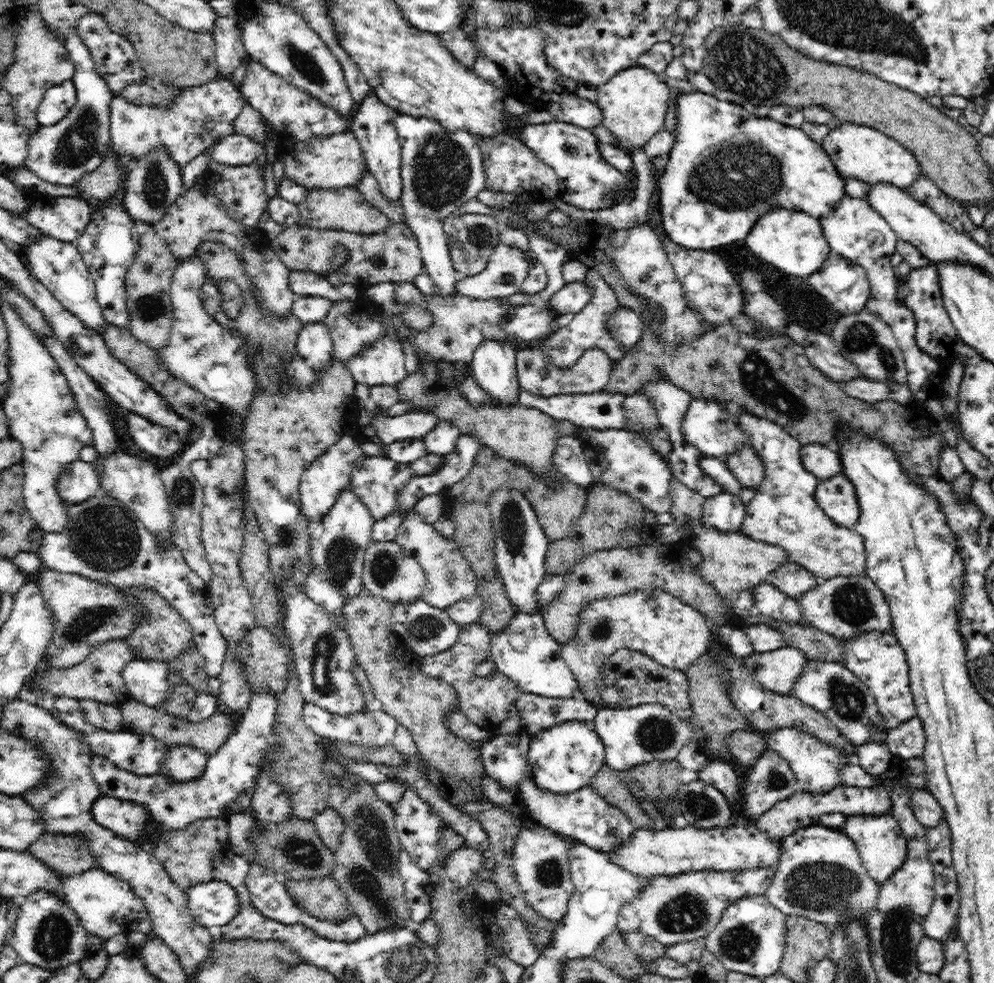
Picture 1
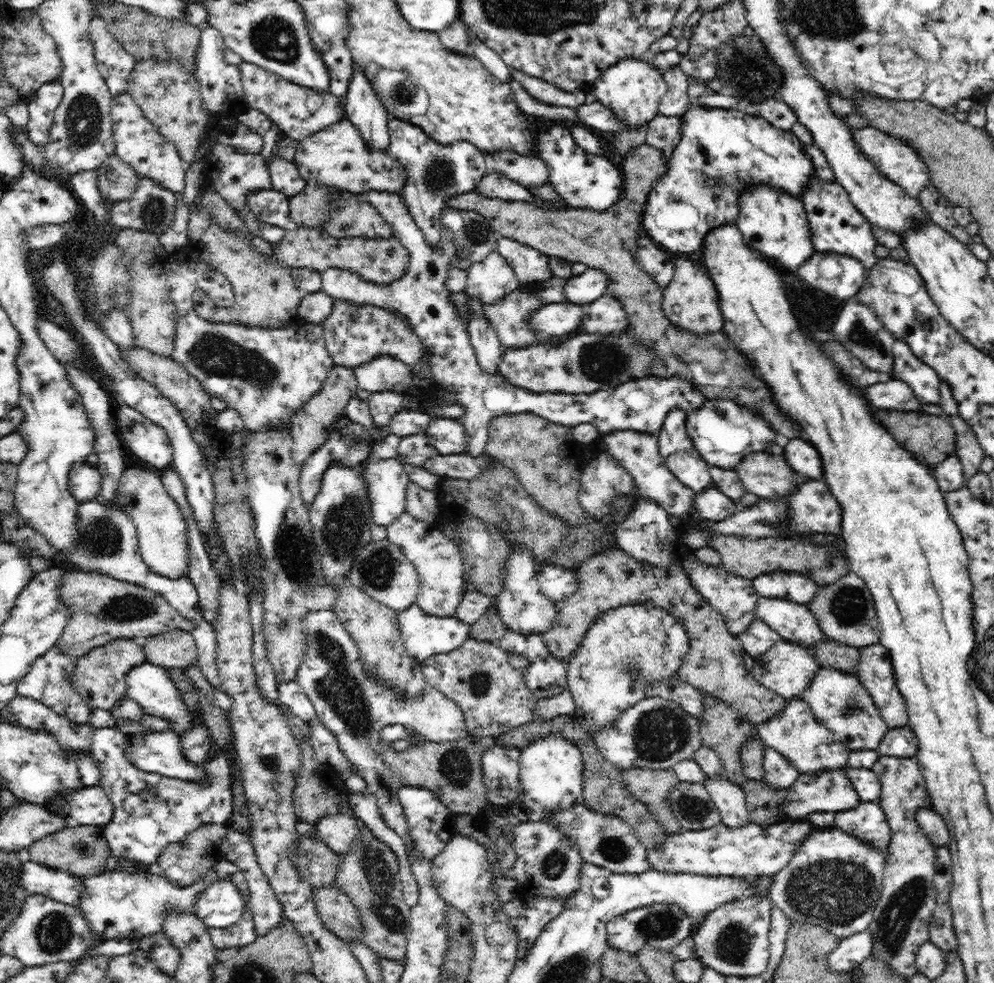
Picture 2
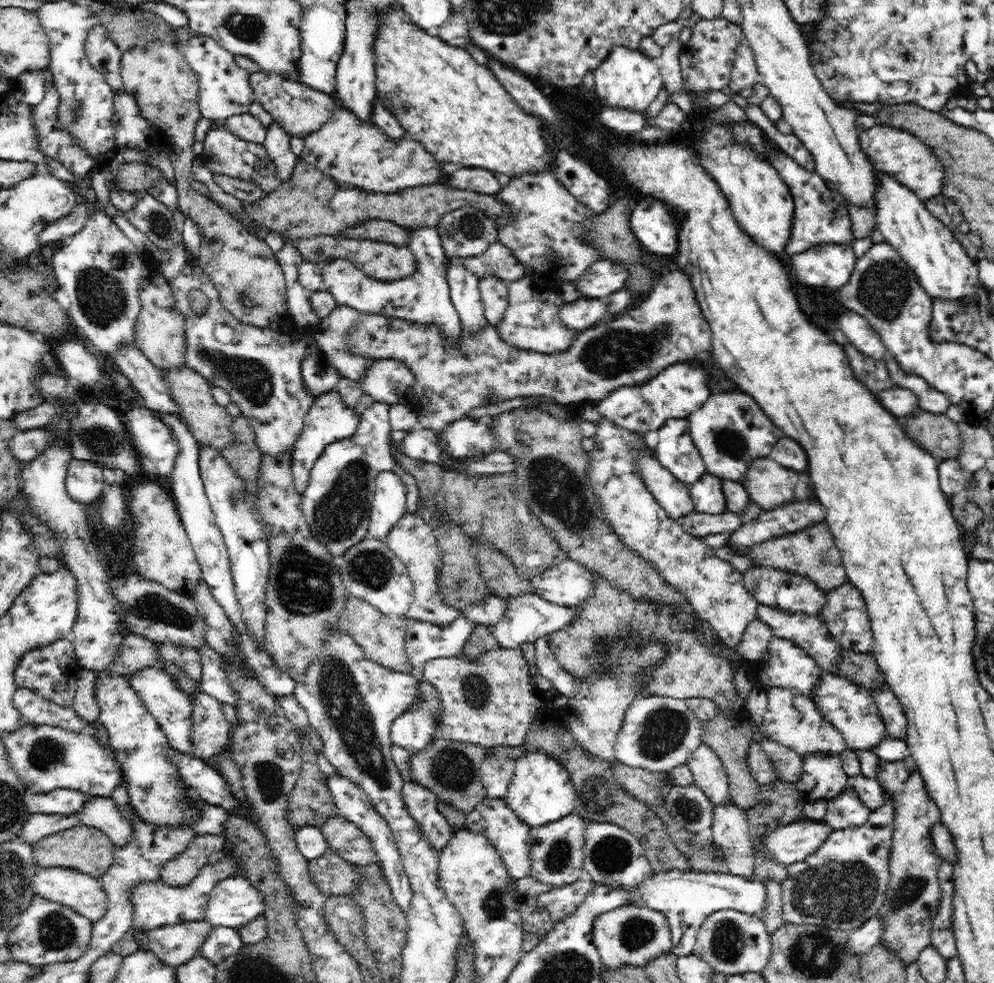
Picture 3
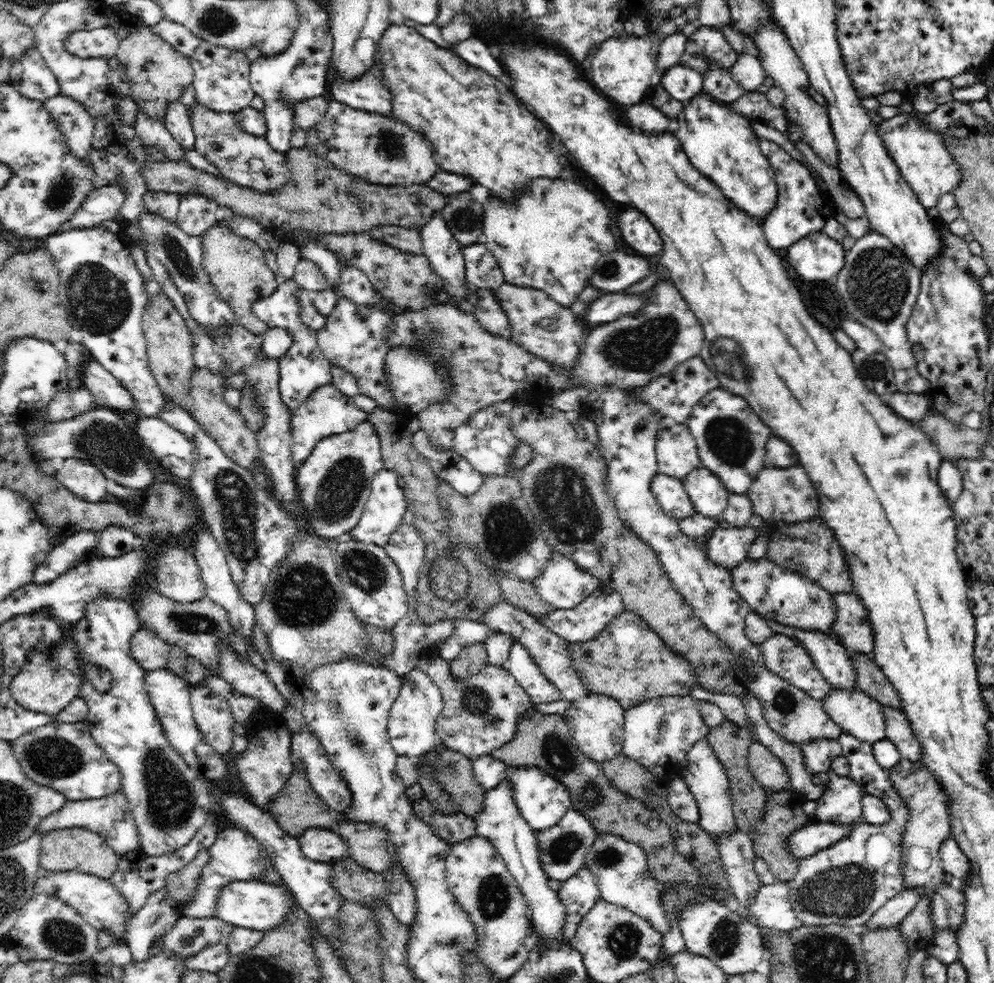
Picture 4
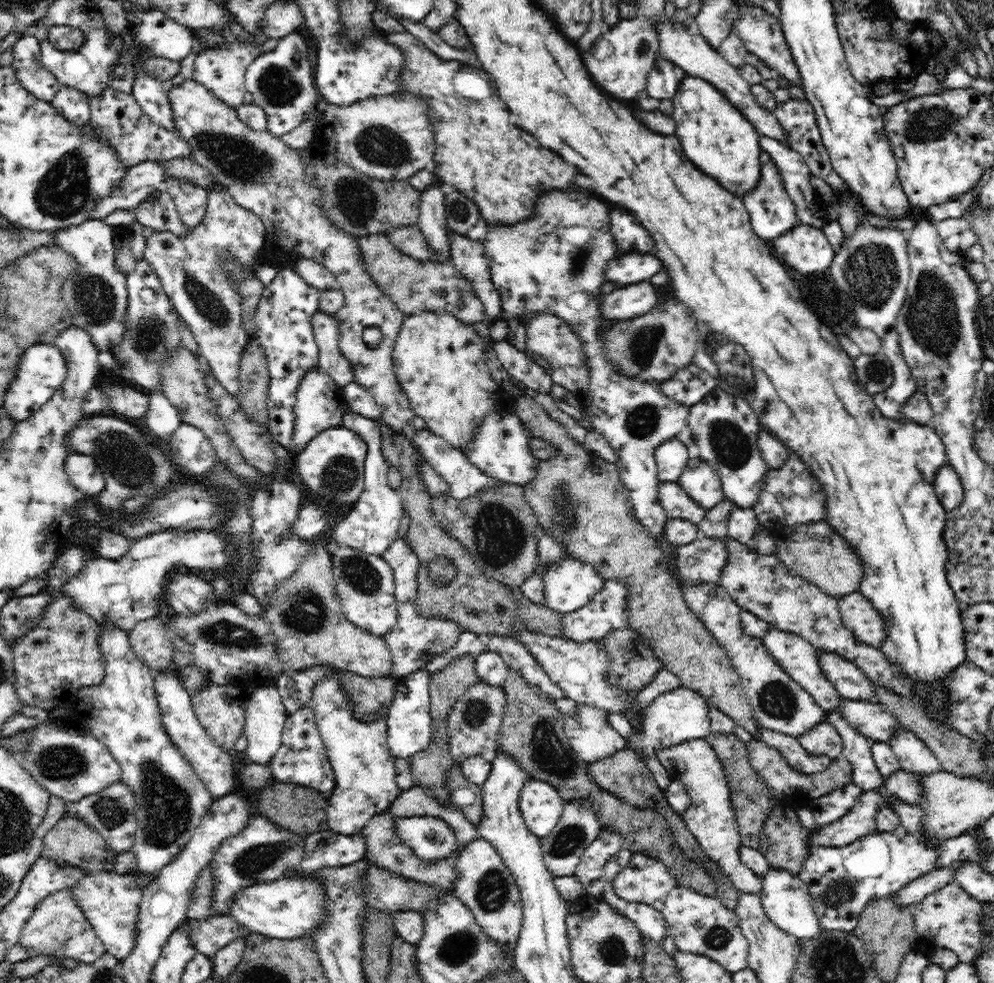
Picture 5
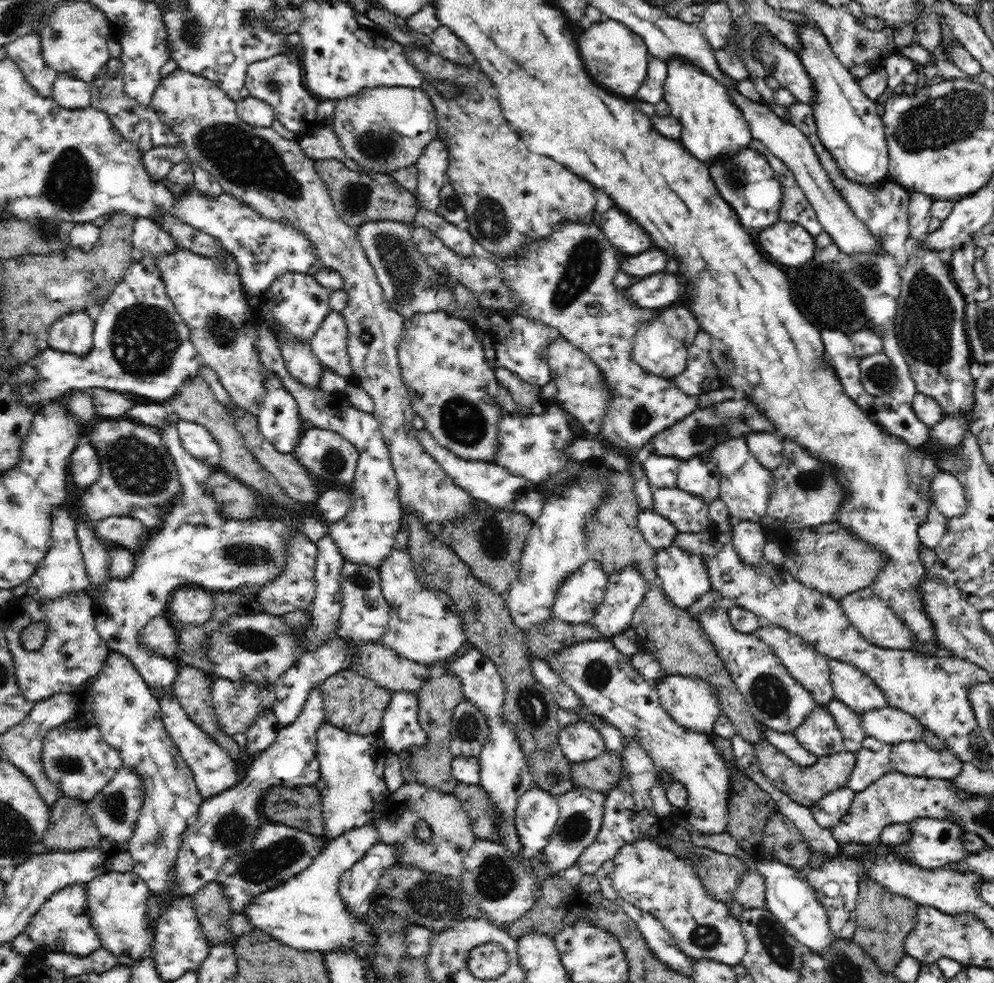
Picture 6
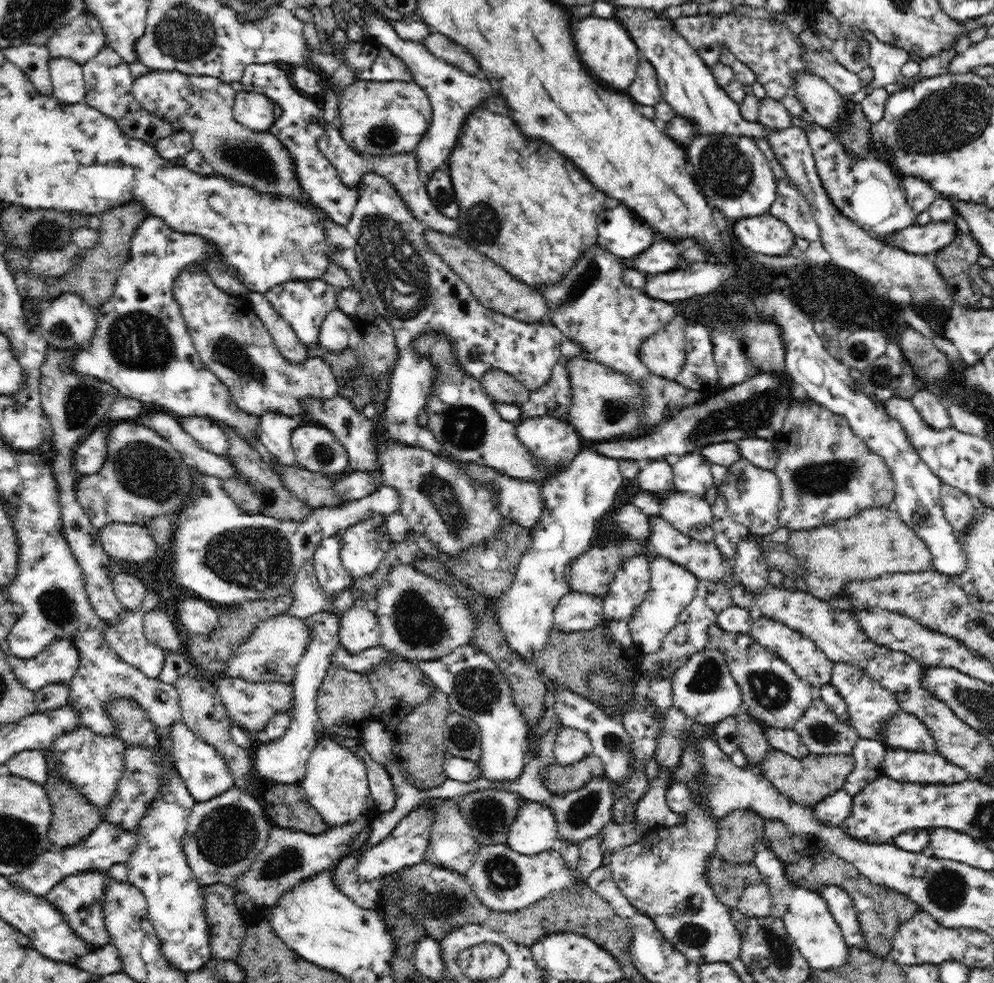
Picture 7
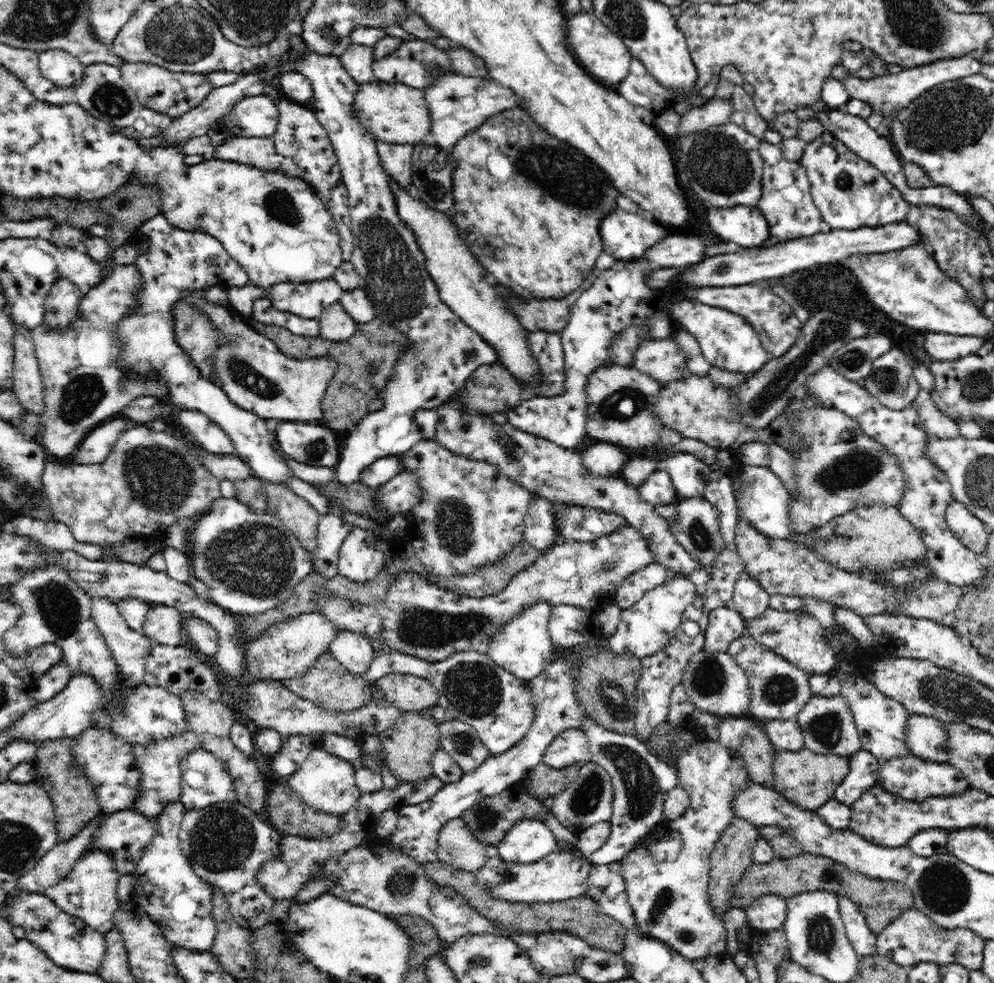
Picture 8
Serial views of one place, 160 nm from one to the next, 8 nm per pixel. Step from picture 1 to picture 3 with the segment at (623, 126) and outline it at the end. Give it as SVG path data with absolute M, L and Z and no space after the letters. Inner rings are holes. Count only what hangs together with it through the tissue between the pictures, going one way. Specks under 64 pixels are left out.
M614 47L608 58L593 72L595 92L611 107L644 113L663 87L659 72L656 60L645 55L642 50Z

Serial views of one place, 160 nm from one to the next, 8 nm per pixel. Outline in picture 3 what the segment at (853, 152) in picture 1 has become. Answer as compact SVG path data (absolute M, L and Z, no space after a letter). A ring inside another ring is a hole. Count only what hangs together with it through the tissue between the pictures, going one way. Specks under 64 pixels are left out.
M877 124L872 128L860 130L859 143L874 168L883 174L892 175L904 187L908 187L922 201L934 199L942 192L944 167L938 162L930 147L902 128Z

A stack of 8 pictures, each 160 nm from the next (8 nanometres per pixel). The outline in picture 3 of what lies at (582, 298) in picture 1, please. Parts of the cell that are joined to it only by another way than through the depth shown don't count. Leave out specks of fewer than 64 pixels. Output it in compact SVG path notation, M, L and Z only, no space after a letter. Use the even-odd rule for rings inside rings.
M608 258L599 259L594 262L587 270L586 273L577 280L577 289L582 292L586 299L601 299L610 296L613 292L619 291L624 287L628 281L629 271L623 264L616 264Z

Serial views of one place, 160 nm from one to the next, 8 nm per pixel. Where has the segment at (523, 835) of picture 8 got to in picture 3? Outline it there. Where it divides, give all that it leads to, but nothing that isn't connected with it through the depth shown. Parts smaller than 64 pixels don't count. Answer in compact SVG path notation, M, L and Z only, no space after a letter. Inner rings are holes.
M538 750L515 760L514 774L503 798L522 823L530 828L537 828L573 813L577 796L565 765L558 758Z

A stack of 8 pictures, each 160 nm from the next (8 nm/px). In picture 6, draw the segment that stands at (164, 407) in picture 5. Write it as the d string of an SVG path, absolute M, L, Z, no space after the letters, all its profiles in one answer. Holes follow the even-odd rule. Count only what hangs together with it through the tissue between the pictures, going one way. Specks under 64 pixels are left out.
M169 413L164 428L157 430L164 437L164 445L176 465L182 484L172 511L161 522L160 528L152 531L143 546L134 552L134 570L130 576L111 576L102 588L91 587L95 627L102 640L106 641L110 651L128 656L137 665L142 679L153 689L173 688L180 669L169 658L150 653L138 636L150 620L164 613L175 590L194 586L215 596L233 596L234 591L244 585L266 584L282 572L286 564L286 532L290 532L290 528L304 532L313 542L329 536L330 522L318 515L292 520L264 517L232 520L220 515L218 503L206 485L212 470L182 446L177 429L179 420L176 413Z

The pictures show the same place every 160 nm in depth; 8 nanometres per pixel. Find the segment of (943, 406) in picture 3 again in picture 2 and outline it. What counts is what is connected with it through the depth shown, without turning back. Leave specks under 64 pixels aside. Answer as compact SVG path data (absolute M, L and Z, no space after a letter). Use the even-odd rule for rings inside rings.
M900 339L894 342L893 371L888 374L887 378L908 383L921 404L940 406L938 373L930 365L914 356L910 351L910 346Z

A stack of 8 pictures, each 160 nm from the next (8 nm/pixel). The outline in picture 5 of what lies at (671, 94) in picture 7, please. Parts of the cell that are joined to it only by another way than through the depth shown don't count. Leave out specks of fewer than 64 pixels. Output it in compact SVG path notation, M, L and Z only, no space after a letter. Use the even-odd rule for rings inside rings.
M686 75L671 98L675 135L685 156L737 197L748 196L761 182L760 135L754 125L712 83Z

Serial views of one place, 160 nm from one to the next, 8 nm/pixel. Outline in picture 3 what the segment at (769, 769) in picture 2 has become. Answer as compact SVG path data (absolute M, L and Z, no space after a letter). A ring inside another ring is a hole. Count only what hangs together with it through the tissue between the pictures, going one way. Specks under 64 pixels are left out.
M758 737L758 743L770 758L771 763L774 764L774 767L778 769L780 780L793 784L800 780L803 770L803 758L801 756L790 751L790 748L775 743L774 740Z

